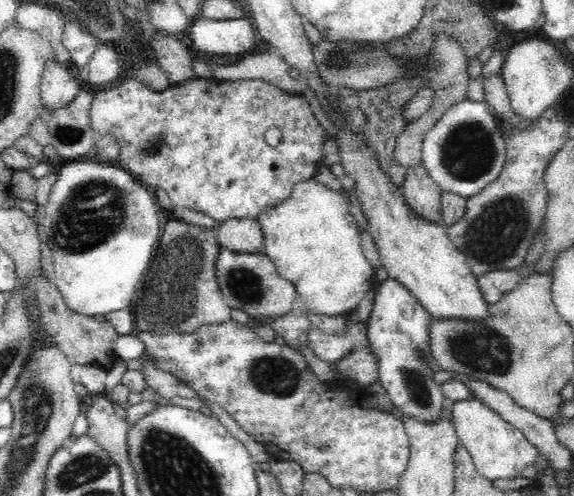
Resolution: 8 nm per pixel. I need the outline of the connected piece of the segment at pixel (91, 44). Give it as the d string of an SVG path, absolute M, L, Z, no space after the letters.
M69 20L69 24L65 24L65 28L63 28L63 44L71 52L69 66L73 70L85 68L89 64L89 60L93 58L95 50L99 48L95 36L89 34L77 20Z

